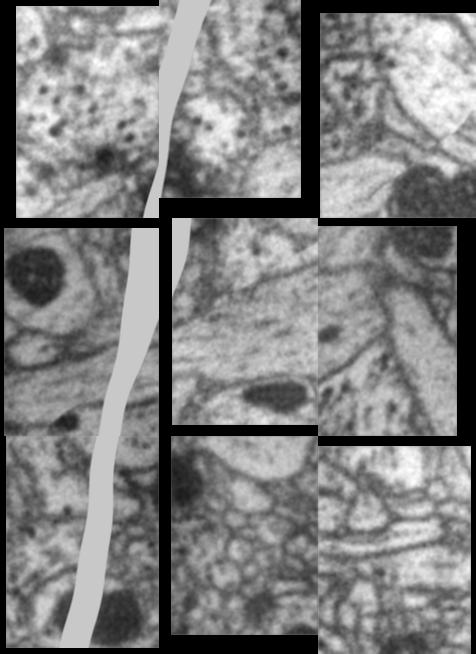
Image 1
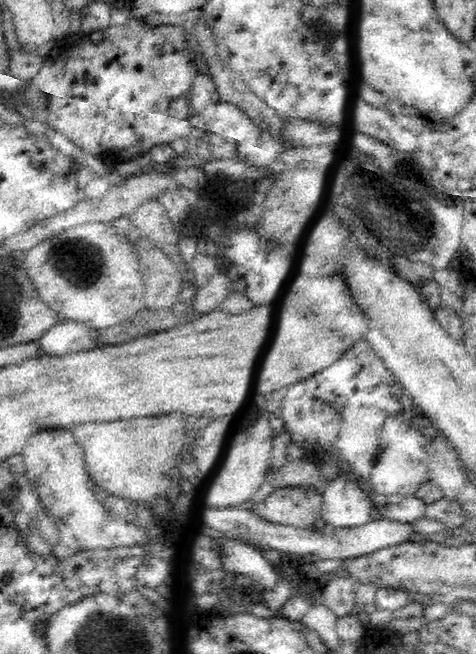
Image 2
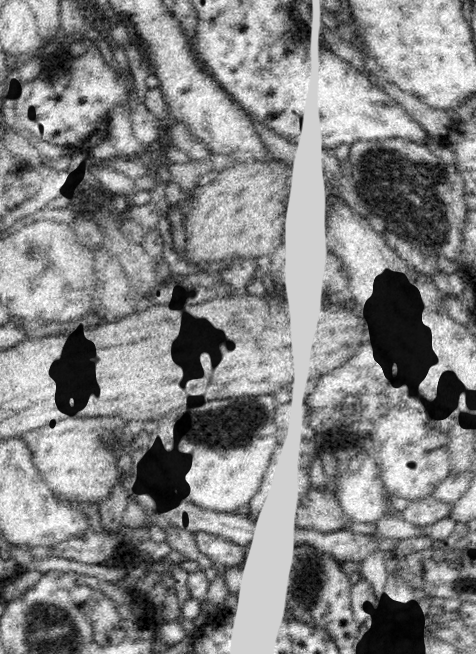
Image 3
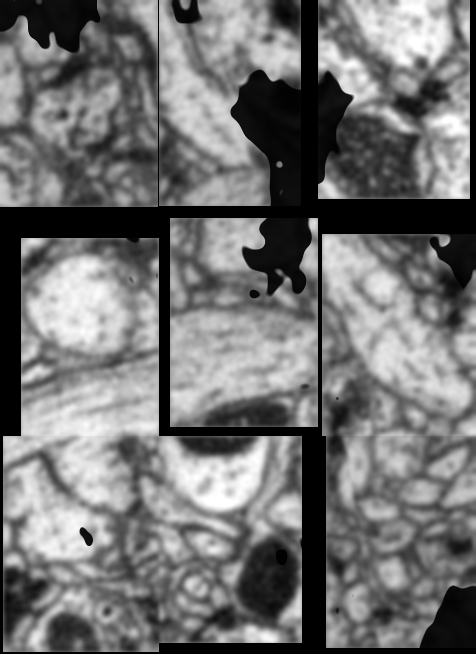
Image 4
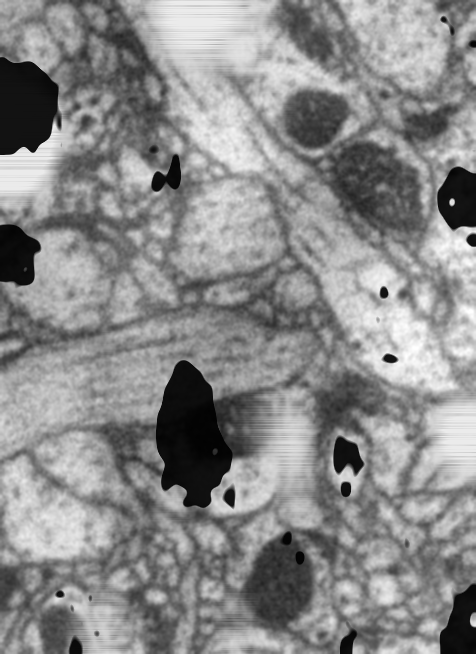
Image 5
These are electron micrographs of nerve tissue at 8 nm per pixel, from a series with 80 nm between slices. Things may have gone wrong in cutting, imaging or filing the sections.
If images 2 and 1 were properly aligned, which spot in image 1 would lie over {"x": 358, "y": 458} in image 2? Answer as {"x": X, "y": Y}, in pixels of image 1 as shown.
{"x": 377, "y": 459}

